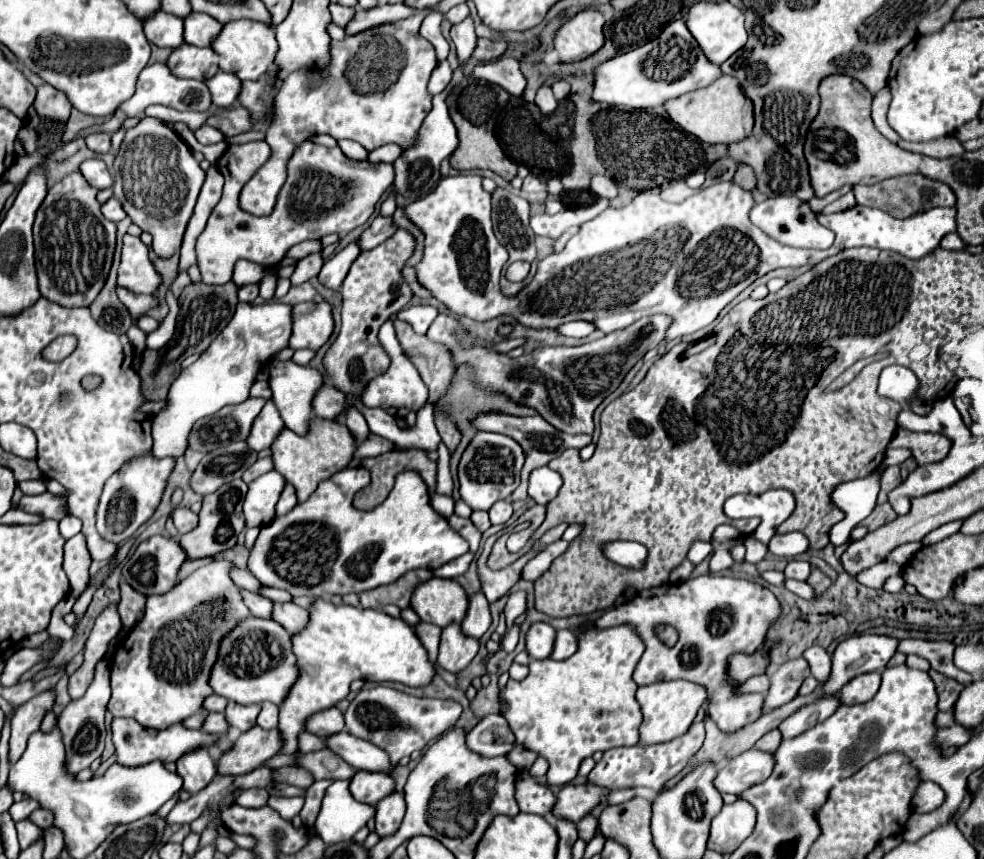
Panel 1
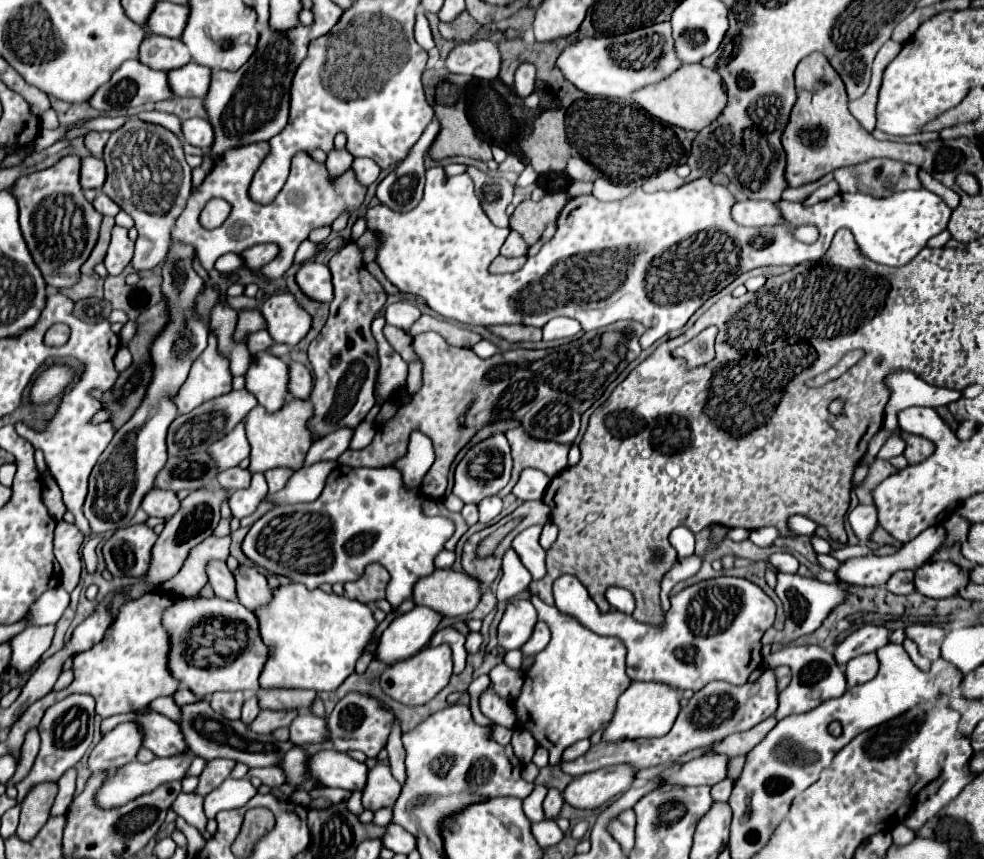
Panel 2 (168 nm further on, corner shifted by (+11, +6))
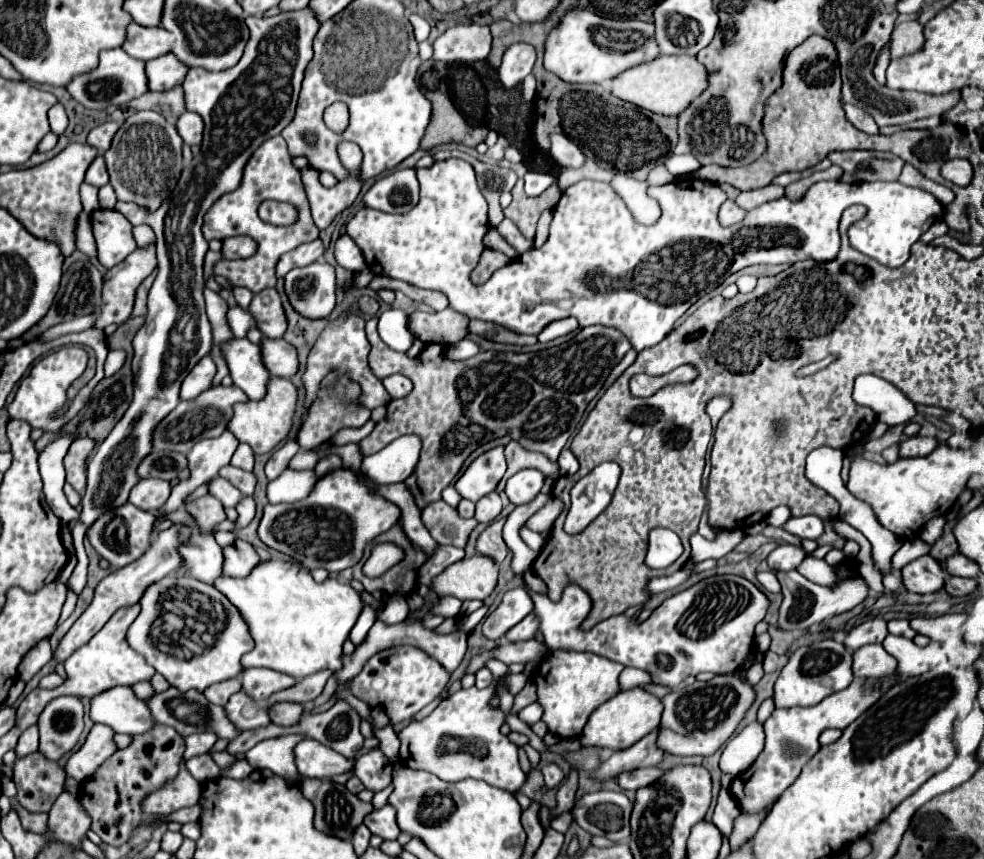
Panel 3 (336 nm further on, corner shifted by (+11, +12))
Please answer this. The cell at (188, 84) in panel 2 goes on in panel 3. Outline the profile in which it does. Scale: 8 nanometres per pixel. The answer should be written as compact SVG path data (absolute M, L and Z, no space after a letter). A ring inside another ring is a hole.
M168 52L168 56L158 56L146 62L146 76L148 76L148 90L170 90L176 84L184 82L188 68L176 60Z

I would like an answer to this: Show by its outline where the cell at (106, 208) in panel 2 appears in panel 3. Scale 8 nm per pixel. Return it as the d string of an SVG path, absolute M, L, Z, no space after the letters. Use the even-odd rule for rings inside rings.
M110 184L102 186L100 192L98 192L98 202L102 208L114 208L116 204L116 194L114 194L114 188Z

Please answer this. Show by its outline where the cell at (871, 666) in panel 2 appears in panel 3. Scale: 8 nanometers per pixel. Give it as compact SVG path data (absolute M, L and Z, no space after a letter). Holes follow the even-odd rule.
M882 644L862 646L854 652L854 676L856 678L884 678L896 672L896 658L890 656Z

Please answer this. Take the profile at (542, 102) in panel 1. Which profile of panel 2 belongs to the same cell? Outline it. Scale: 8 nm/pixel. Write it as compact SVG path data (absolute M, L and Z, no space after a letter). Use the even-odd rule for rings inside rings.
M524 64L516 70L514 78L514 90L518 96L526 98L534 92L534 80L536 80L536 68L532 64Z

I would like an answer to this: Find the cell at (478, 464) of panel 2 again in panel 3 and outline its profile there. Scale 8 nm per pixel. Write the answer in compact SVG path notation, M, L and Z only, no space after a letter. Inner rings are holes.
M498 446L480 458L476 458L470 468L458 478L456 490L462 498L478 502L482 496L496 490L498 482L502 480L506 472L506 460L504 460L504 448Z

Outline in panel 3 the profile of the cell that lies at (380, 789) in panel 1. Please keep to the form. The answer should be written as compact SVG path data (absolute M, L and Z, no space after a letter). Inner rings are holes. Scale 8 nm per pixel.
M304 738L294 748L294 762L300 776L308 778L332 778L354 768L352 760L346 760L338 752L324 748L320 742Z

